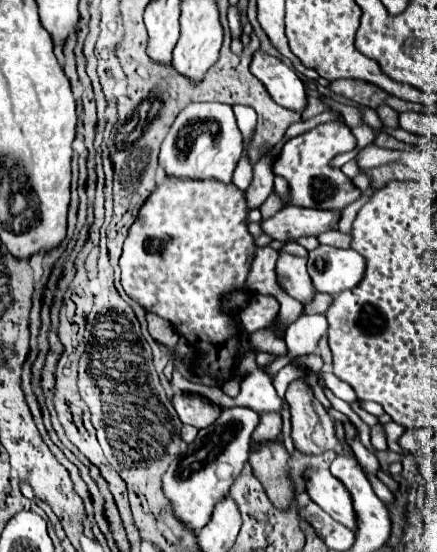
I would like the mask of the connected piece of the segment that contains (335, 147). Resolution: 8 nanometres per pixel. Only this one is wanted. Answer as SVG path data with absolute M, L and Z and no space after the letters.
M322 123L298 137L292 137L284 143L282 153L274 165L274 173L282 175L290 185L292 205L314 207L314 209L344 209L362 197L362 191L352 183L342 169L332 167L332 159L348 153L356 147L356 137L352 135L346 123Z

